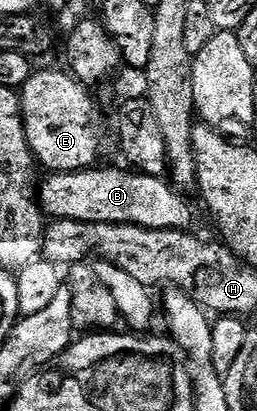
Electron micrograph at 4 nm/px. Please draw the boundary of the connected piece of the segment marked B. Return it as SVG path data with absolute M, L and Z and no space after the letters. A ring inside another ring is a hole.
M129 168L122 170L73 170L50 172L37 187L38 204L47 219L63 218L81 222L132 224L145 230L189 231L194 210L166 178L153 178Z

